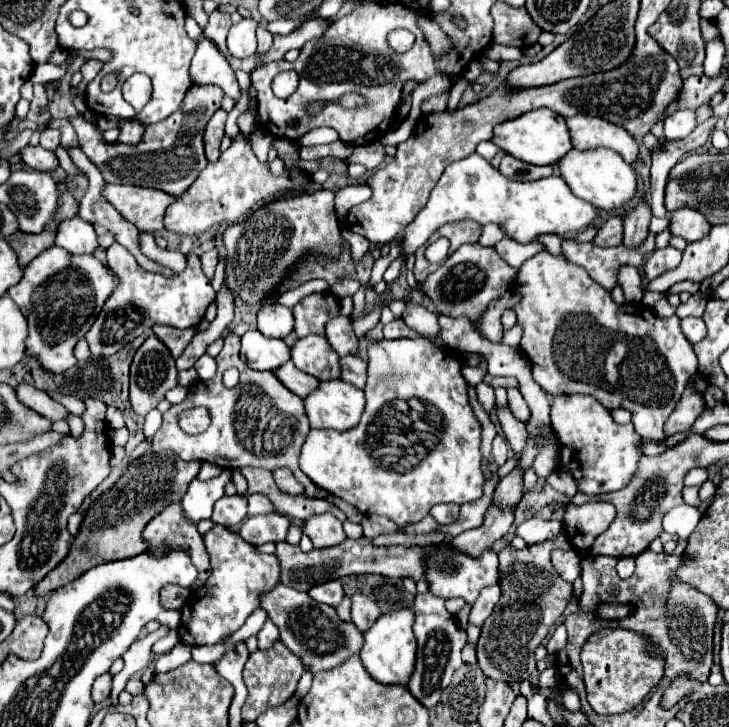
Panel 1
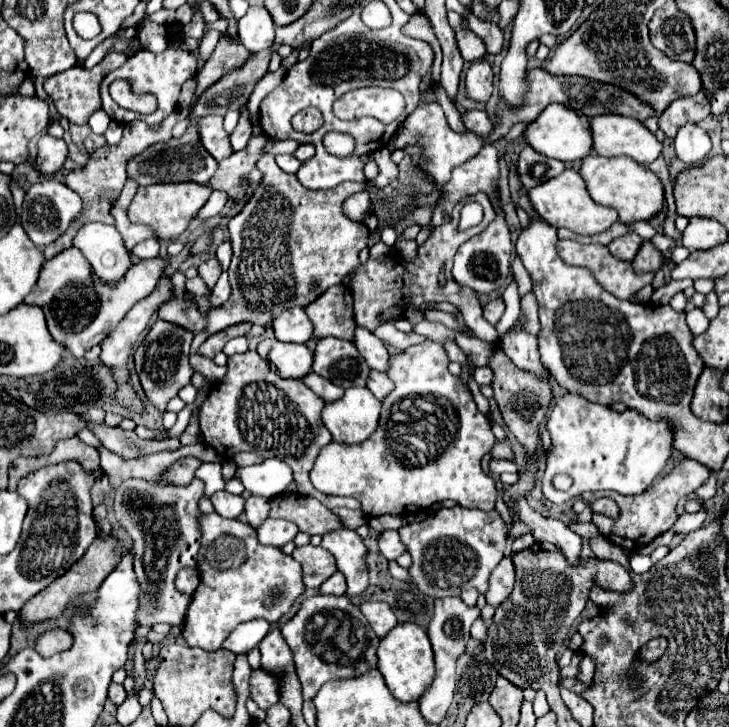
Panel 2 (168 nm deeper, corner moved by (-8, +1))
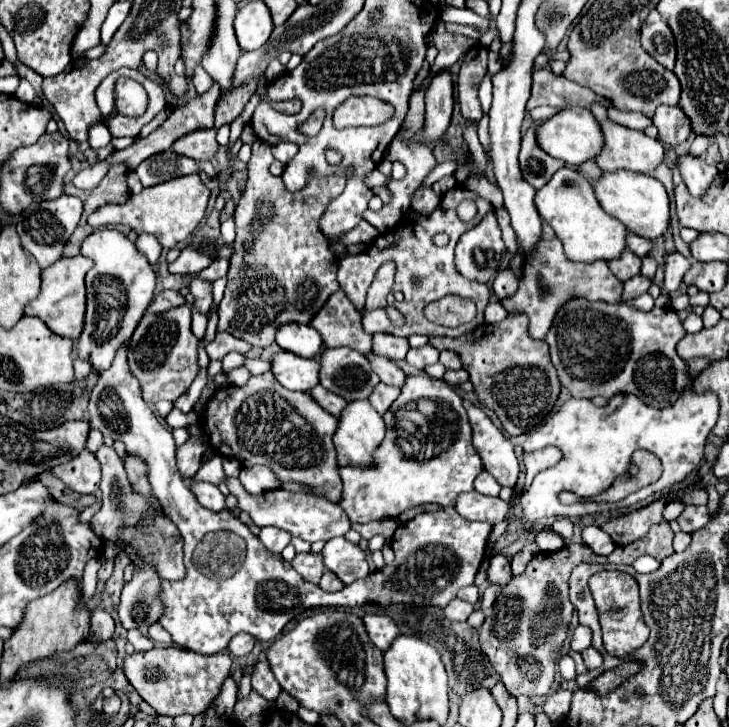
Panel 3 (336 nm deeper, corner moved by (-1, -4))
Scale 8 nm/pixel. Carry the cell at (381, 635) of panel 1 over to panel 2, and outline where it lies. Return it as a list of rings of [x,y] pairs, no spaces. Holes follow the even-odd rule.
[[[405,622],[395,626],[381,642],[379,642],[379,672],[383,674],[387,688],[399,702],[417,702],[423,692],[435,680],[435,658],[429,636],[417,624]]]

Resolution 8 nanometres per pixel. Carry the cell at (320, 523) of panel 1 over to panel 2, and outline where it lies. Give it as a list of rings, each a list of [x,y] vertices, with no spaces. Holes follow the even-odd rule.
[[[343,528],[339,532],[325,534],[321,546],[335,556],[337,568],[345,574],[347,586],[349,586],[347,596],[353,598],[361,594],[367,588],[369,576],[367,576],[367,562],[365,562],[367,548],[363,540],[357,536],[357,532]]]

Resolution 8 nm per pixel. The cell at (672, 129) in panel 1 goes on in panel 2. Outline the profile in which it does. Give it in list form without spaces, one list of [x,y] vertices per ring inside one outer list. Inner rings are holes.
[[[685,124],[675,138],[675,152],[677,158],[689,166],[701,164],[707,154],[711,152],[711,140],[705,130],[695,124]]]

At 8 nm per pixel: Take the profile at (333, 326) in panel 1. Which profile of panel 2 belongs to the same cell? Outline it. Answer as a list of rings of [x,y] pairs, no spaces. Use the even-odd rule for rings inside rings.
[[[359,326],[355,330],[355,346],[359,348],[361,356],[367,360],[369,368],[379,372],[389,370],[389,350],[383,344],[383,340],[379,340],[373,332]]]

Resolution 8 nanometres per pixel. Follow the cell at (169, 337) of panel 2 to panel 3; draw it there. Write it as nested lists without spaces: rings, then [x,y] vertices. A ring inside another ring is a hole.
[[[190,307],[170,309],[160,315],[144,313],[138,323],[130,347],[128,347],[128,365],[132,375],[140,381],[142,397],[146,403],[156,403],[160,399],[176,401],[176,397],[184,395],[198,375],[198,355],[196,355],[198,339],[190,331]]]

